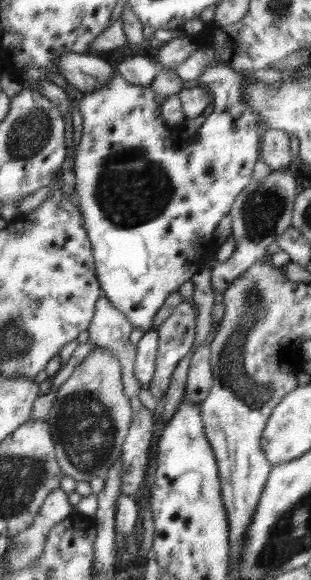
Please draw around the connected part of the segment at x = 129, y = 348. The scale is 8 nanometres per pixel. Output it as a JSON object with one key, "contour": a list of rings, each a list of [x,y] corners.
{"contour":[[[103,296],[99,298],[88,328],[89,343],[109,349],[119,360],[123,394],[129,399],[137,396],[141,388],[141,382],[134,375],[136,347],[129,341],[133,328],[122,311],[113,307]]]}

